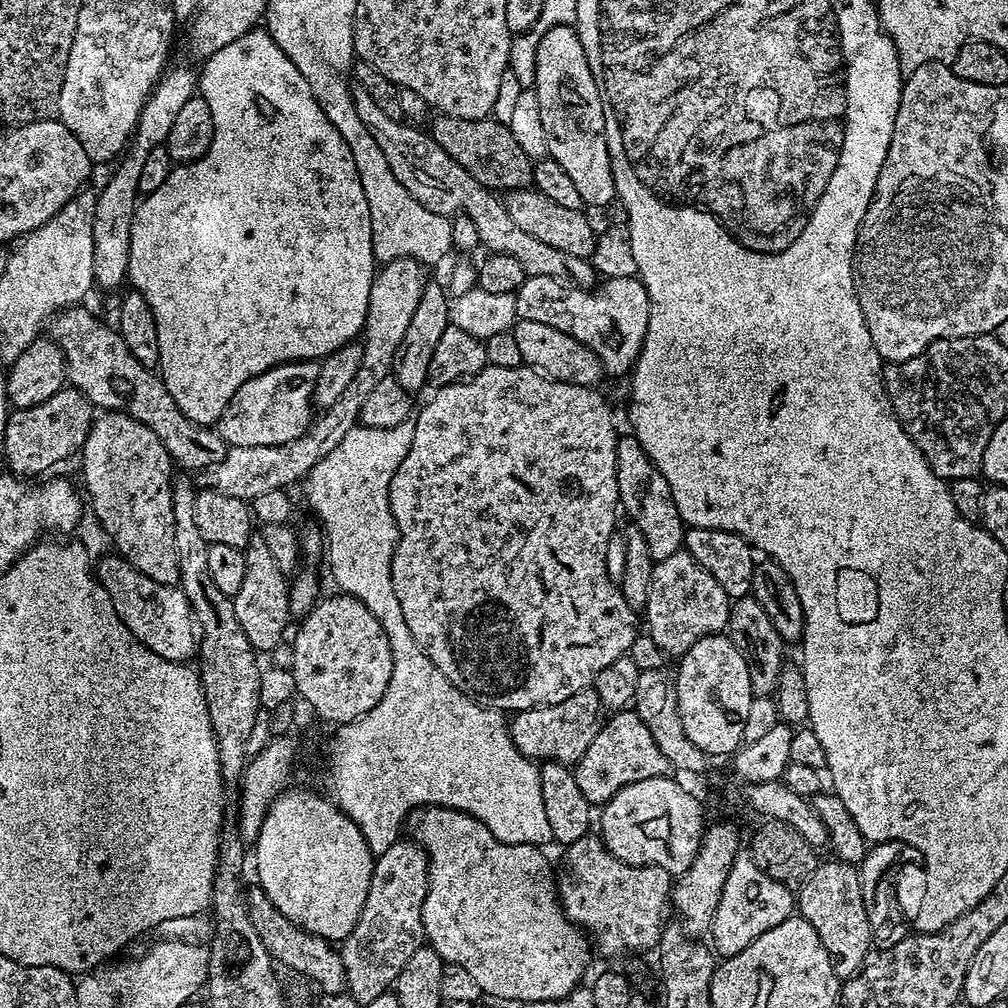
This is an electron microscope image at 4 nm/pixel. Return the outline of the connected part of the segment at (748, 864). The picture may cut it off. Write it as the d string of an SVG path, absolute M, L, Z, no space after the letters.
M737 855L732 862L732 868L728 871L716 912L712 915L711 947L721 957L737 956L746 946L750 946L750 942L754 942L754 938L766 934L766 930L778 926L778 922L793 915L793 912L793 889L758 870L758 866L754 866L751 855Z

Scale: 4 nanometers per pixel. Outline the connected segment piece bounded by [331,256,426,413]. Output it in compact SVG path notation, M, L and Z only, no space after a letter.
M399 256L396 260L381 263L375 269L362 329L364 353L360 359L360 369L354 374L344 395L332 403L333 413L355 413L362 406L362 402L366 402L366 394L370 394L370 390L374 390L374 386L378 386L378 382L382 382L382 378L391 373L395 350L402 340L406 326L409 325L410 318L414 314L414 308L418 306L420 295L426 287L423 271L425 272L425 269L420 261L412 259L411 256Z

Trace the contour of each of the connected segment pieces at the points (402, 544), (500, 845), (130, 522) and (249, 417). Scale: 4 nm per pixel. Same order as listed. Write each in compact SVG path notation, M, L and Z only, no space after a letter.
M485 366L481 372L435 389L424 409L415 413L414 438L390 478L388 502L397 534L390 574L398 606L402 606L402 618L406 618L410 634L414 634L414 642L462 695L505 714L557 704L585 691L596 673L621 659L638 635L637 613L626 606L617 581L607 572L607 543L617 531L616 508L618 512L620 504L616 481L618 431L603 394L596 390L587 384L554 380L527 366Z
M430 804L423 808L414 808L408 812L406 816L406 828L408 828L412 833L410 833L411 839L415 843L419 844L423 848L425 855L428 856L428 889L426 890L426 896L424 898L424 904L420 908L420 922L422 925L423 935L426 937L427 943L431 946L438 955L443 958L449 964L457 964L462 966L462 970L467 970L470 973L470 978L474 978L474 982L478 982L481 993L485 997L487 996L497 996L500 1000L521 1000L521 1002L527 1002L529 1000L562 1000L564 997L571 994L575 988L581 983L580 971L584 968L584 963L588 960L588 940L583 936L585 933L581 931L579 927L573 921L569 920L567 911L560 907L560 902L558 899L558 884L554 879L554 872L548 869L548 860L543 856L541 849L535 844L507 844L501 840L496 840L494 834L490 834L490 830L486 830L486 826L482 822L478 822L478 818L474 818L469 814L469 812L459 812L457 808L444 808L440 804Z
M104 410L89 426L79 460L84 488L92 499L92 512L112 539L116 547L113 549L154 582L179 585L171 506L174 461L158 434L124 412Z
M292 359L276 364L238 386L218 421L218 431L225 444L231 447L278 447L301 439L307 433L304 431L311 426L314 413L312 389L316 387L318 368L308 361L311 359Z

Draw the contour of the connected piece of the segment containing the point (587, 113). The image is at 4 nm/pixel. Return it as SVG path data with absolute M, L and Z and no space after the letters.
M556 24L539 35L534 91L542 114L542 130L546 130L548 156L566 170L585 205L604 210L617 199L616 183L604 137L604 101L600 99L580 35L570 24Z

